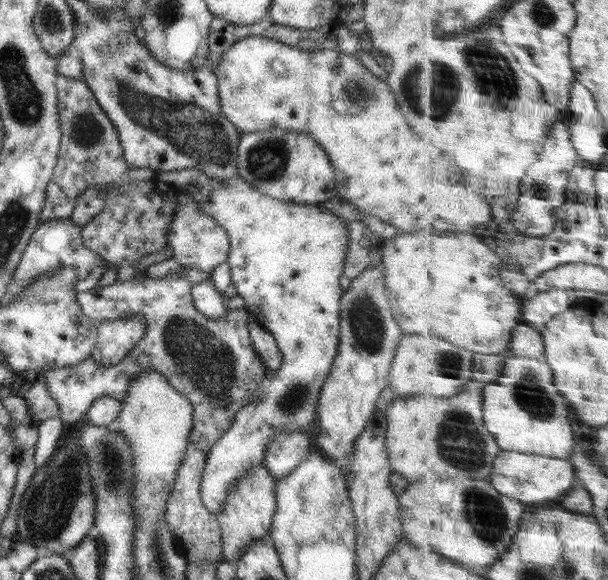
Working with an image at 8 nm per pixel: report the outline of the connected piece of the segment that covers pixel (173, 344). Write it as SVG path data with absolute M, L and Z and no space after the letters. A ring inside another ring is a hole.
M170 273L162 278L145 275L140 280L117 281L89 292L76 293L74 300L81 311L96 323L141 314L147 322L144 336L118 364L106 367L88 356L76 366L49 370L43 377L47 382L46 390L58 403L59 417L66 424L83 422L86 412L98 397L122 401L129 393L133 378L143 370L163 374L171 388L192 403L192 434L166 499L165 521L174 532L187 564L203 564L218 561L223 554L217 514L209 511L201 501L206 459L212 445L234 422L235 414L248 404L253 390L264 382L266 367L251 345L248 309L228 309L222 318L210 320L192 304L190 285L186 277Z

